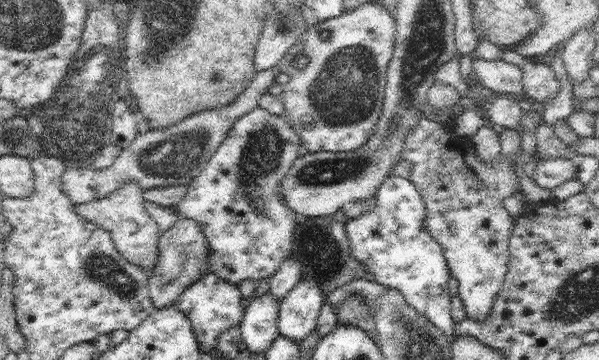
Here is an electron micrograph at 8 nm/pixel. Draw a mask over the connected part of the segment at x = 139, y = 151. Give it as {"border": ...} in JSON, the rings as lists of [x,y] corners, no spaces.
{"border":[[[274,68],[257,71],[251,84],[233,103],[215,109],[205,109],[192,114],[183,121],[155,131],[137,133],[131,144],[121,149],[113,164],[103,169],[72,168],[67,166],[60,176],[61,191],[73,205],[101,199],[120,188],[129,180],[140,183],[141,188],[150,190],[163,186],[189,184],[202,172],[205,165],[227,136],[233,123],[258,106],[261,95],[275,84],[277,72]]]}

